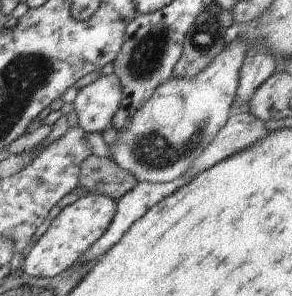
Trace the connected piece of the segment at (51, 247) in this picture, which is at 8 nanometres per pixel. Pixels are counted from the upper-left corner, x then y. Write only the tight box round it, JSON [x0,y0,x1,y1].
[23,193,116,278]

